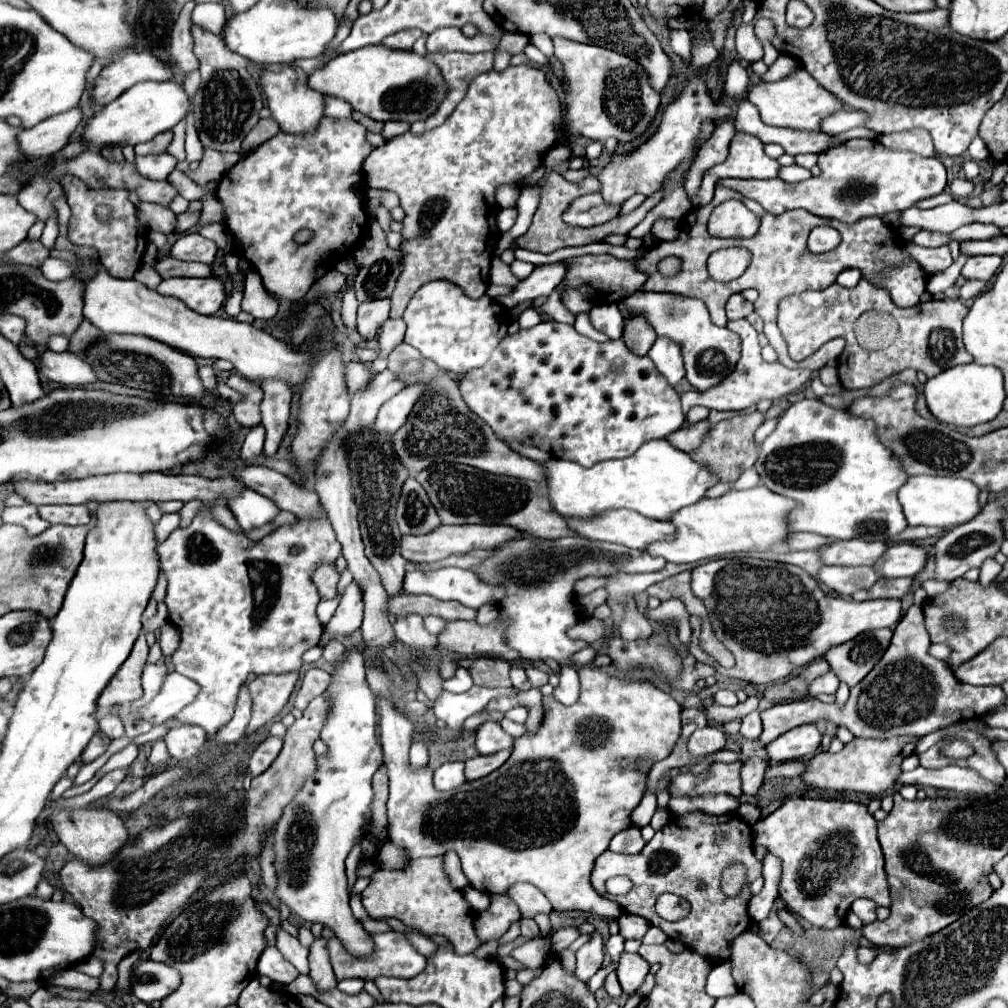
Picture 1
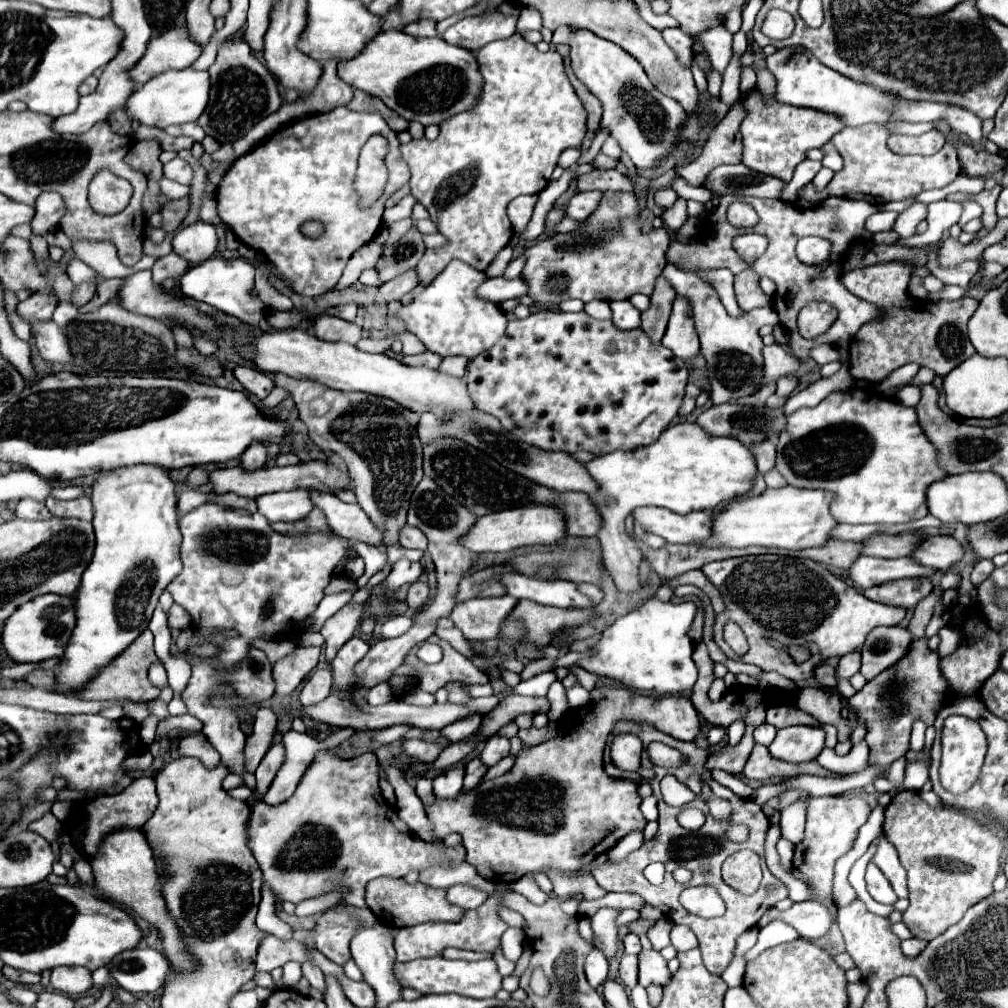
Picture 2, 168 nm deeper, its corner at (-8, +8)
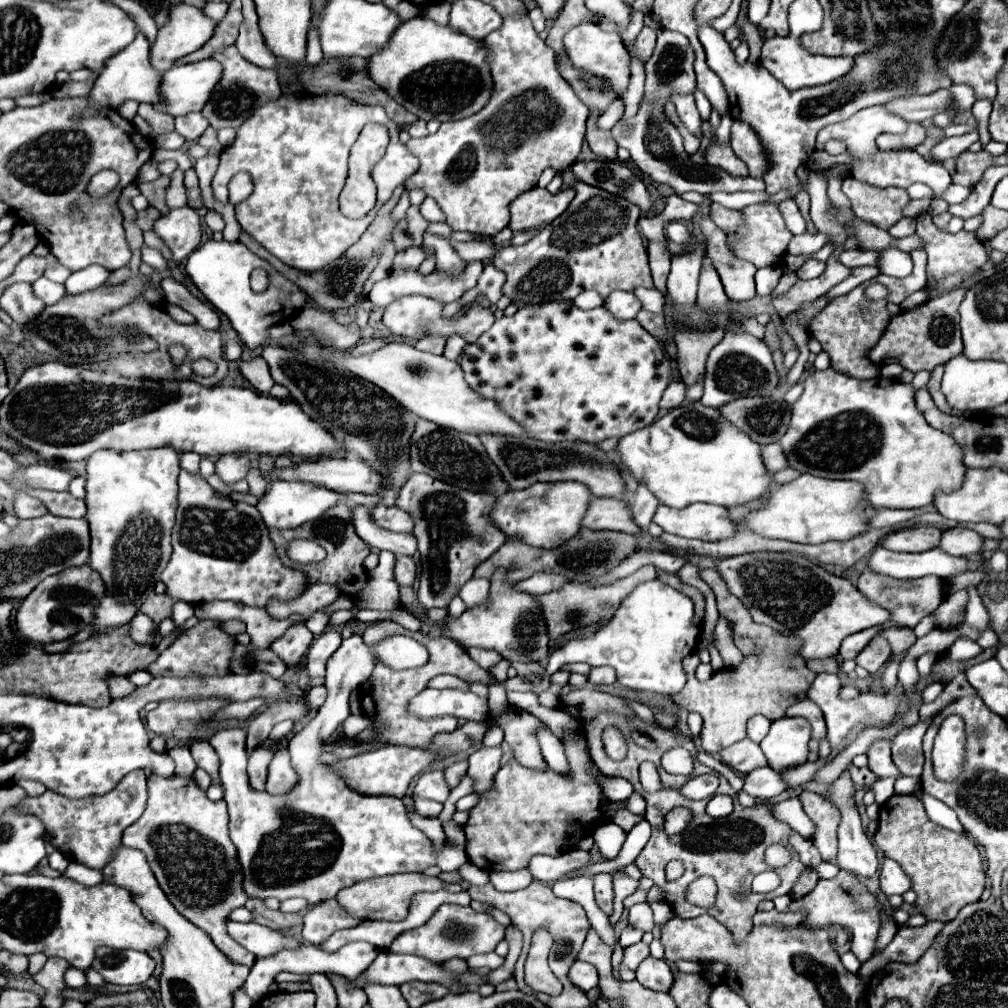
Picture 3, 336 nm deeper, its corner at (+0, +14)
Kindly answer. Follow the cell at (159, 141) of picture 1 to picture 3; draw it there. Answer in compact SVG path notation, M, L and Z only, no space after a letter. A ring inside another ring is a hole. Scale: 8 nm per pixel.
M192 112L192 114L186 114L186 116L178 116L174 120L174 128L188 142L192 142L192 140L196 140L208 128L208 122L198 112Z

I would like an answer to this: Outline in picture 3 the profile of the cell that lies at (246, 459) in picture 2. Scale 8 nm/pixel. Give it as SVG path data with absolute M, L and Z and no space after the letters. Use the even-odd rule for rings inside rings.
M226 454L216 462L216 474L226 484L232 484L232 482L246 478L248 470L250 470L248 454Z

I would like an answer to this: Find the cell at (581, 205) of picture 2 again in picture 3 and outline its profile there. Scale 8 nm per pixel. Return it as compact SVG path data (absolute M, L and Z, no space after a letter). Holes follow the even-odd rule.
M568 186L556 194L550 194L546 188L532 188L520 194L510 206L510 228L528 230L540 224L550 224L558 218L574 200L574 188Z

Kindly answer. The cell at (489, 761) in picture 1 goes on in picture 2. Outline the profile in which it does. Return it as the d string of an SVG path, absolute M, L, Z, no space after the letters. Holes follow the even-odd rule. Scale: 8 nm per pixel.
M474 758L474 760L470 760L468 764L466 764L466 768L464 768L464 790L472 790L472 788L476 788L476 784L482 780L482 776L486 774L486 766L478 760L478 758Z

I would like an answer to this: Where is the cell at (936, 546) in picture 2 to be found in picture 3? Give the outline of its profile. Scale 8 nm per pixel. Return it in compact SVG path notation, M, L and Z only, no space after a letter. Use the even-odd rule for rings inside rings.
M950 528L950 530L944 530L940 534L940 542L936 548L940 548L942 552L950 554L950 556L966 556L966 554L976 554L982 546L982 538L968 530L968 528Z

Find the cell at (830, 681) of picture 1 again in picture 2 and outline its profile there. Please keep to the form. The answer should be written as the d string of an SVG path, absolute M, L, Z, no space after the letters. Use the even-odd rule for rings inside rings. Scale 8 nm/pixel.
M854 650L854 652L840 658L838 668L836 668L836 676L838 676L838 680L852 678L858 670L860 670L860 650Z

